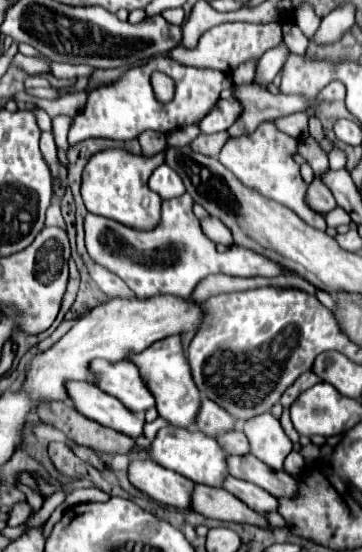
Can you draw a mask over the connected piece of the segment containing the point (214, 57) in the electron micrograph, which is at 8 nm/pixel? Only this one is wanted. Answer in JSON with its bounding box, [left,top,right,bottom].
[167,22,283,74]

